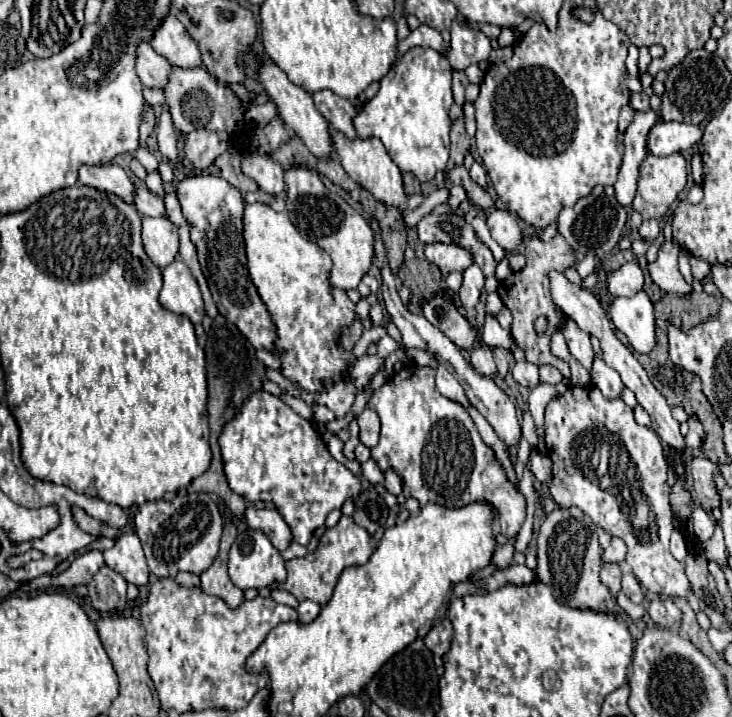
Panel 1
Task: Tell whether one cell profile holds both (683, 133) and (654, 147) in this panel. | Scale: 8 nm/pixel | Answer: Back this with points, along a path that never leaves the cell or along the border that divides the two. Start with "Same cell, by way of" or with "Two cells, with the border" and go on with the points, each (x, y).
Same cell, by way of (670, 145)

